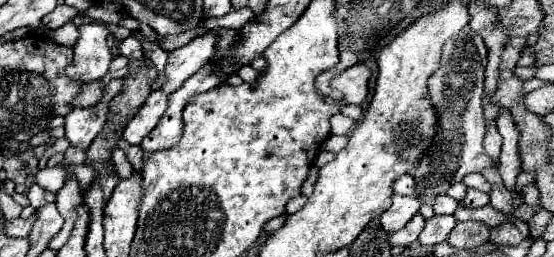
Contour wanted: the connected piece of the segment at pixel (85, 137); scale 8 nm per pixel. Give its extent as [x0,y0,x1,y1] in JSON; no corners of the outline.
[65,103,107,147]

